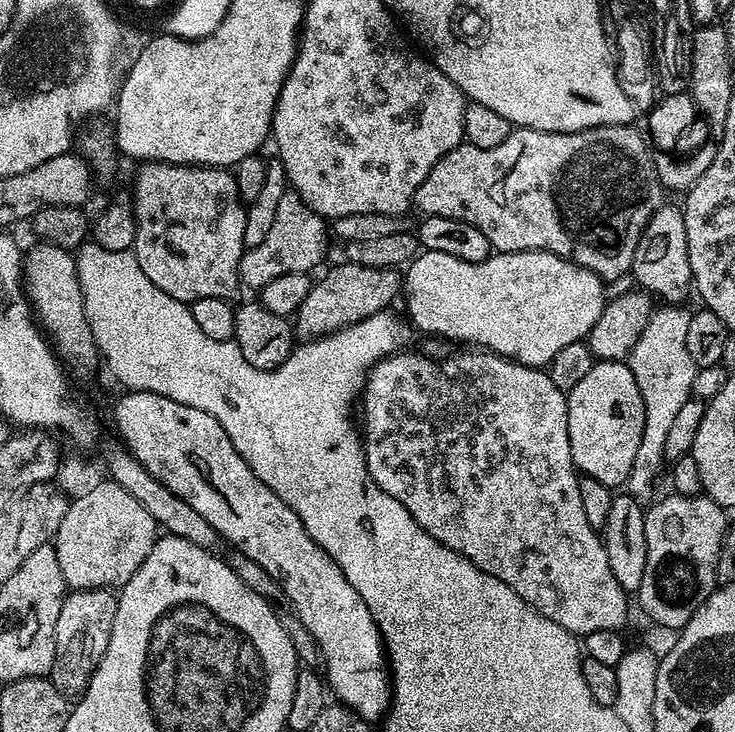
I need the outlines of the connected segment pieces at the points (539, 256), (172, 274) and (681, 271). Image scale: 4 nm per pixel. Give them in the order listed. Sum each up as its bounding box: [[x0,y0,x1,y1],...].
[[402,250,605,368],[130,162,246,302],[630,202,693,306]]

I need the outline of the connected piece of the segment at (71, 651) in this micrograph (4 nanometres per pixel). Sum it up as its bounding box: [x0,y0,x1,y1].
[50,588,117,698]

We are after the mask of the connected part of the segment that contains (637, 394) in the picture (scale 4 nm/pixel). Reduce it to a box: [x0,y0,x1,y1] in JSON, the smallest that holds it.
[567,360,644,490]

